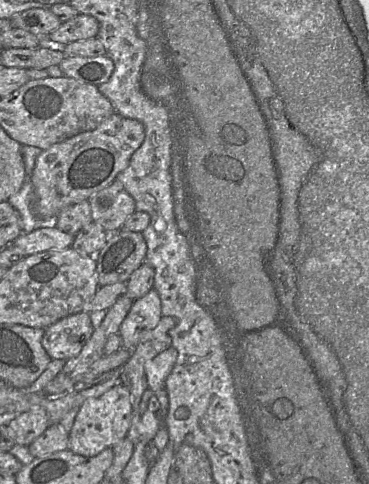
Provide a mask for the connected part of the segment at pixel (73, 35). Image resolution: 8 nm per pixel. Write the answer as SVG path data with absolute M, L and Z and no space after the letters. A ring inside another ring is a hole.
M78 14L74 18L62 22L49 35L49 39L57 44L66 45L74 41L97 37L99 27L99 22L94 16Z

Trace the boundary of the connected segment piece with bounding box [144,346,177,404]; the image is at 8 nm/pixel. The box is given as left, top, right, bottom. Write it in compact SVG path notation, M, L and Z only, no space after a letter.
M169 347L154 358L146 361L144 365L148 387L152 390L159 402L168 404L166 379L172 372L177 359L177 350Z

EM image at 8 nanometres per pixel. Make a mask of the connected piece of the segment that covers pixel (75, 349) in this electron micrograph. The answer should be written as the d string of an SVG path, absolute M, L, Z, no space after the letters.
M81 311L47 327L42 344L50 358L67 361L80 354L94 329L90 314Z

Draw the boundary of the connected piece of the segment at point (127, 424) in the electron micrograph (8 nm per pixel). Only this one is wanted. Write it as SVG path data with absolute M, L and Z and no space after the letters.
M118 382L102 396L88 398L79 407L69 436L68 449L73 453L94 457L129 435L133 420L133 406L128 387Z

